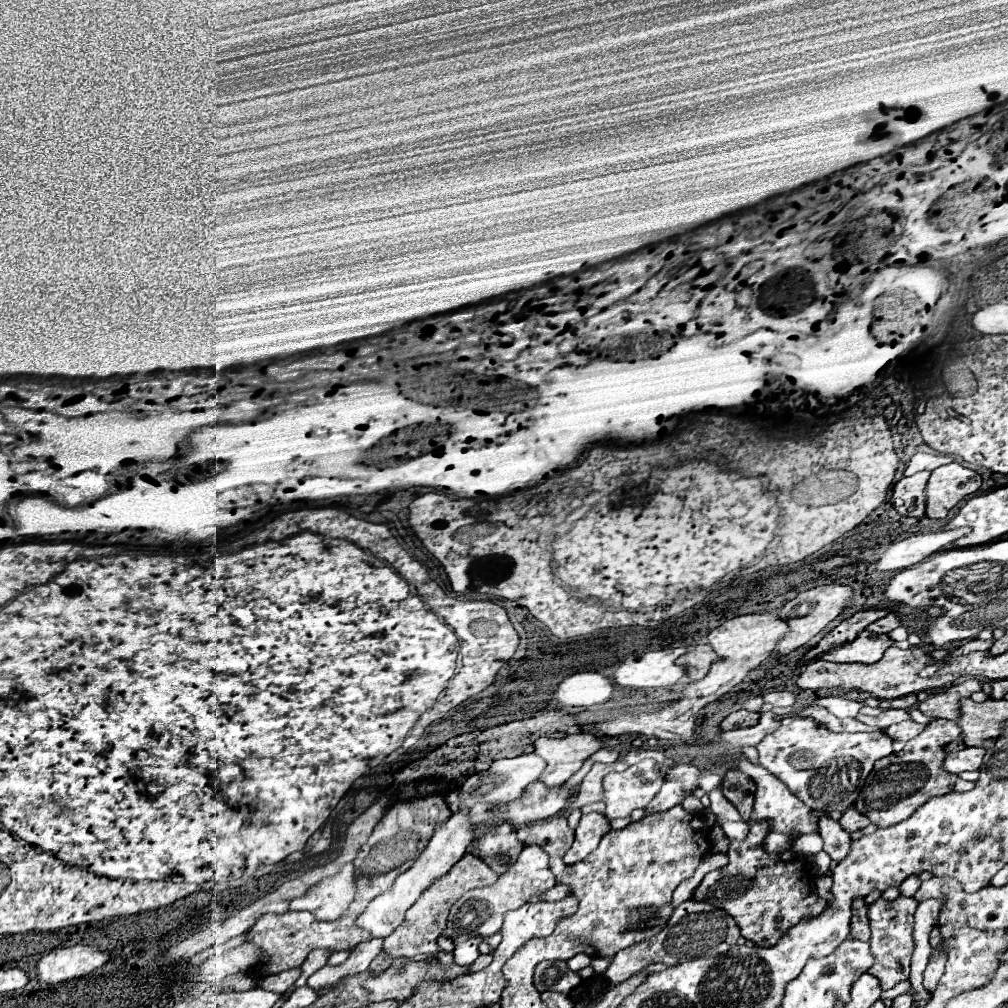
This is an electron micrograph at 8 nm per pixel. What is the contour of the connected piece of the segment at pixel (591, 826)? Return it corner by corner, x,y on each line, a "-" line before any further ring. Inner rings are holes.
598,812
584,814
576,828
576,840
574,840
572,848
568,850
568,854
564,856
564,860
570,864
584,860
598,846
598,840
602,840
602,836
608,830
610,830
608,820
602,814
598,814

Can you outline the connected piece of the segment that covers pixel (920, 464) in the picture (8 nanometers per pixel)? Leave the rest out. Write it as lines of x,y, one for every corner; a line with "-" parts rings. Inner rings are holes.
918,452
912,456
912,460
908,462
906,470
904,470
904,476
912,476
916,472
922,472
922,470
936,470
944,464
950,464
952,462
952,456
944,456
944,454
928,454
928,452

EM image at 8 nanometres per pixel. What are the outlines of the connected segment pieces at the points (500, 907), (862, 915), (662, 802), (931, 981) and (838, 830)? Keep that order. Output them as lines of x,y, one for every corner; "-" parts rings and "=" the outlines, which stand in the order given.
524,846
518,860
510,866
510,872
502,874
500,880
486,888
474,888
466,892
450,910
448,926
444,930
444,936
452,938
454,944
466,940
466,938
478,938
478,936
490,936
502,928
504,914
508,910
516,910
522,904
526,904
532,896
538,896
550,888
554,888
556,878
548,868
548,854
538,846
=
864,898
854,900
852,904
852,922
850,922
850,936
856,940
870,940
870,926
868,926
868,918
866,918
866,904
=
666,780
664,786
662,786
662,790
646,806
646,814
662,814
662,812
670,810
672,806
680,804
682,800
684,800
684,792
682,792
682,788
678,788
678,782
=
940,952
940,954
936,954
936,956
930,960
930,964
928,964
926,972
924,972
924,988
926,988
928,992
932,992
932,990
936,988
940,976
944,974
944,964
946,964
946,952
=
822,816
820,818
820,836
824,840
824,852
834,862
840,862
848,855
851,844
846,844
846,832
842,830
842,826
838,822

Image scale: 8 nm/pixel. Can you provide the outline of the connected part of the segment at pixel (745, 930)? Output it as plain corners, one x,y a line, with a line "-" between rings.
750,828
746,840
732,840
728,858
730,864
722,870
706,874
694,900
706,900
730,916
740,926
740,934
756,946
774,946
788,928
806,916
818,916
826,908
826,900
816,896
814,882
802,870
802,864
782,854
772,854
760,844
766,838
766,828

